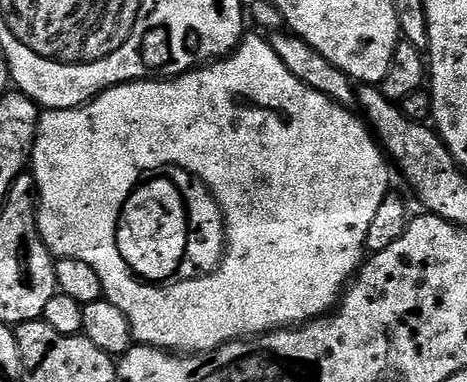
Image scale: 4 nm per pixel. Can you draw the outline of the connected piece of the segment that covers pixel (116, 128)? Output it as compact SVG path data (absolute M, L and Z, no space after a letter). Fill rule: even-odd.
M262 35L250 36L240 40L230 56L197 67L191 72L170 78L130 80L128 84L106 88L101 95L88 100L80 108L52 108L44 111L39 117L39 129L35 135L35 147L31 149L29 168L34 175L37 189L39 237L51 251L52 257L77 258L89 266L113 264L117 260L111 258L111 252L115 252L115 208L119 208L119 232L135 232L135 236L175 236L171 244L184 244L188 250L199 248L203 258L219 252L231 252L231 260L227 260L227 268L223 268L219 276L211 276L211 280L199 280L199 284L190 284L183 280L181 290L167 288L167 292L159 292L159 296L151 296L149 300L139 298L133 306L129 306L129 302L137 296L139 288L103 287L105 299L117 306L117 310L121 310L125 318L129 318L131 335L140 345L162 348L172 354L212 352L214 348L220 348L231 340L241 340L280 328L306 324L309 320L328 315L338 305L349 281L359 271L365 259L369 226L381 202L389 194L390 188L387 187L391 184L392 169L389 167L388 157L371 135L366 123L350 107L325 98L325 94L317 94L317 90L305 86L301 78L293 78L293 74L289 74L288 68L285 67L285 62L277 58L270 43ZM159 164L171 164L171 168L187 168L187 172L195 171L194 178L199 180L199 184L183 184L183 195L186 200L191 200L191 204L183 206L187 208L187 212L191 212L191 216L175 216L175 220L167 220L167 228L155 228L155 220L147 220L147 180L151 180L151 176L159 176ZM137 190L143 191L143 204L123 201L127 192Z

